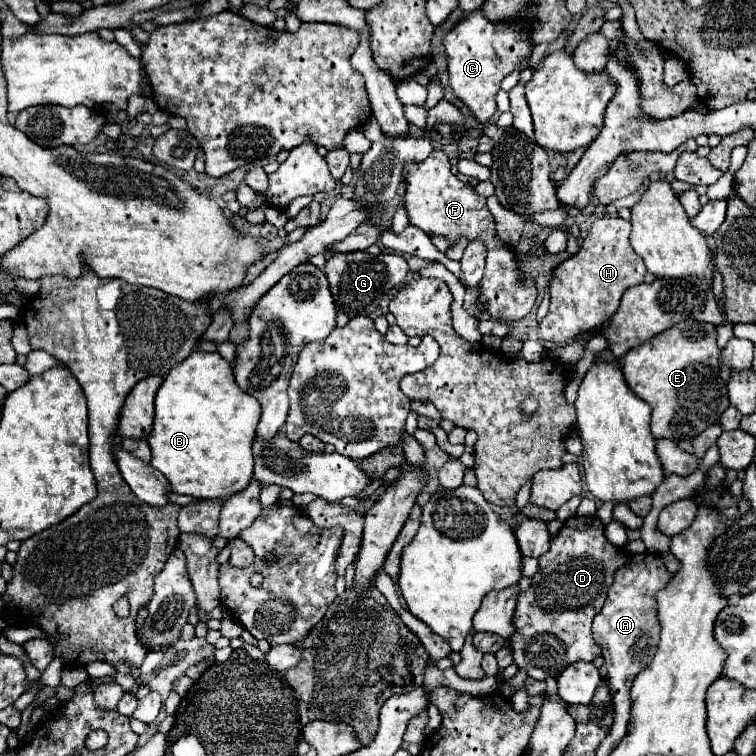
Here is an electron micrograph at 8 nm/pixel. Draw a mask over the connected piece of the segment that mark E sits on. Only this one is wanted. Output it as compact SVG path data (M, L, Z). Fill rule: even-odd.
M684 320L654 336L622 358L622 370L636 396L652 406L654 438L694 440L708 426L716 424L730 406L726 384L720 384L720 348L716 346L716 326Z

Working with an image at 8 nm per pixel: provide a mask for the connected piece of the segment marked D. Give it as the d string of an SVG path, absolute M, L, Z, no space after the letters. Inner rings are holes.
M572 516L568 518L558 536L552 538L550 550L538 558L538 574L534 574L528 590L520 592L518 606L512 618L514 634L510 636L510 648L514 664L524 670L534 680L546 680L548 676L556 678L566 666L574 662L592 662L600 656L600 648L592 638L592 620L602 610L606 594L614 582L618 568L626 564L628 556L612 546L604 536L604 524L598 516Z

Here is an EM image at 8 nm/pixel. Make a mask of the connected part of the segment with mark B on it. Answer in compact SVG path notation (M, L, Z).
M194 350L186 360L182 360L180 364L176 364L168 376L164 378L162 386L158 388L156 392L156 412L154 412L154 424L152 424L152 430L148 434L148 444L150 444L150 450L152 450L152 466L156 470L160 470L168 484L170 484L170 490L176 492L176 494L188 494L192 498L202 498L202 500L208 500L208 498L228 498L240 490L244 490L250 480L252 480L252 466L254 466L254 460L252 460L252 440L254 440L254 434L256 434L256 424L258 424L258 418L260 418L260 406L258 406L258 400L256 398L250 398L246 392L238 390L238 384L234 382L234 374L230 370L230 364L218 354L218 352L200 352L200 350Z

